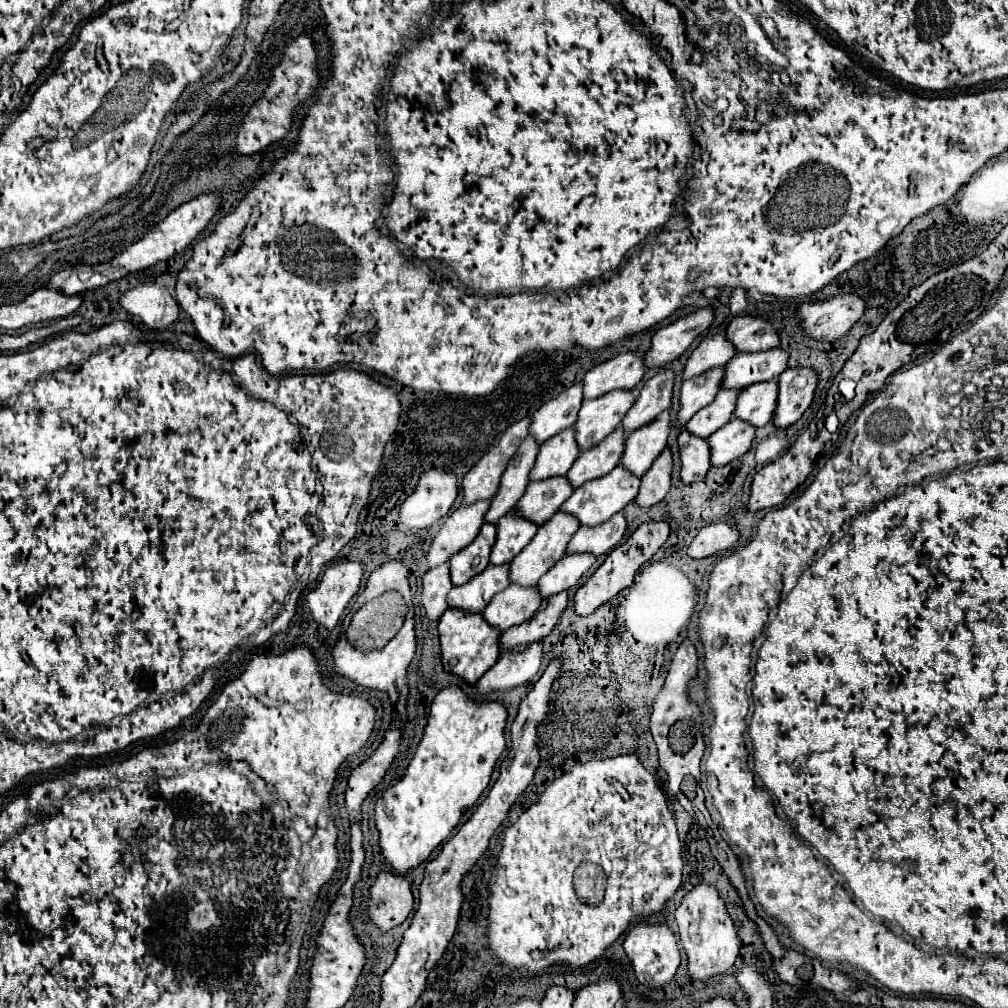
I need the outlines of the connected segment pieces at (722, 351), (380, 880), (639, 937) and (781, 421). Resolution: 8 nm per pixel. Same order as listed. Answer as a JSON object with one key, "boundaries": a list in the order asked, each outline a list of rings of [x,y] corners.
{"boundaries":[[[[724,334],[720,336],[708,336],[704,338],[690,354],[690,358],[684,364],[684,372],[682,372],[682,380],[686,378],[694,378],[700,376],[706,370],[718,368],[722,364],[726,364],[726,360],[730,360],[734,356],[734,348],[730,348],[730,342],[726,340]]],[[[378,872],[376,880],[370,886],[368,920],[380,932],[388,932],[408,918],[414,906],[410,886],[410,878],[392,876],[390,872]]],[[[638,924],[632,928],[624,940],[624,950],[632,962],[634,976],[640,984],[646,984],[650,988],[664,988],[676,974],[680,966],[680,952],[678,952],[678,940],[666,926],[656,924]]],[[[788,368],[778,376],[778,404],[774,428],[788,428],[810,406],[816,388],[816,372],[810,368]]]]}

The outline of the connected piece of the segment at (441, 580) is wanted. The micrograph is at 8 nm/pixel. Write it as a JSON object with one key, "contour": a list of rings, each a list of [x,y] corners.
{"contour":[[[448,562],[432,568],[424,574],[422,578],[422,600],[420,604],[426,610],[428,620],[440,620],[440,616],[446,612],[448,604],[446,604],[446,592],[452,588],[450,584],[450,568]]]}

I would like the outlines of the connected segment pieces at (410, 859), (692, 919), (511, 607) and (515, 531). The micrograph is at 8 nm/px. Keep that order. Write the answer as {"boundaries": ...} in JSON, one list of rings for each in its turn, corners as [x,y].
{"boundaries":[[[[456,686],[438,692],[428,712],[424,736],[406,768],[406,774],[392,788],[382,792],[382,798],[378,798],[374,808],[374,822],[380,834],[380,854],[392,870],[404,874],[422,864],[432,850],[450,836],[464,810],[478,800],[482,790],[486,790],[494,764],[506,750],[506,718],[506,708],[500,702],[474,702]]],[[[698,884],[690,890],[682,904],[676,910],[678,922],[678,938],[682,948],[686,950],[686,970],[692,980],[708,980],[718,974],[724,974],[738,958],[738,938],[732,918],[726,912],[724,900],[720,898],[718,890],[712,886]]],[[[510,584],[490,600],[490,604],[482,612],[482,618],[498,632],[504,632],[530,620],[540,602],[542,600],[536,588],[518,588],[516,584]]],[[[514,512],[502,516],[502,520],[498,520],[496,524],[498,536],[490,552],[490,564],[494,566],[508,564],[534,538],[536,530],[538,528],[534,528],[534,524],[526,524],[526,520],[518,520]]]]}

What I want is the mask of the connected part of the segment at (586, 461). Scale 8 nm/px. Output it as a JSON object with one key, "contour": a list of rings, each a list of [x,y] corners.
{"contour":[[[618,428],[606,440],[602,440],[602,444],[582,452],[566,474],[570,486],[580,488],[584,482],[610,474],[610,470],[614,470],[620,462],[620,456],[624,452],[624,440],[626,436],[622,436],[622,428]]]}

